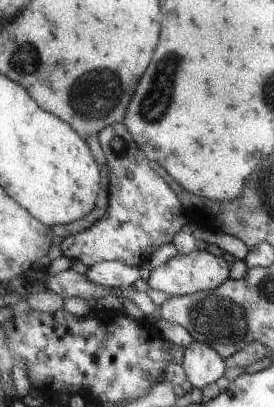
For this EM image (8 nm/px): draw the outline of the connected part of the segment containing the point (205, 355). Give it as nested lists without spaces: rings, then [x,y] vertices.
[[[193,341],[185,348],[180,363],[193,387],[203,389],[225,373],[223,356],[210,344]]]

